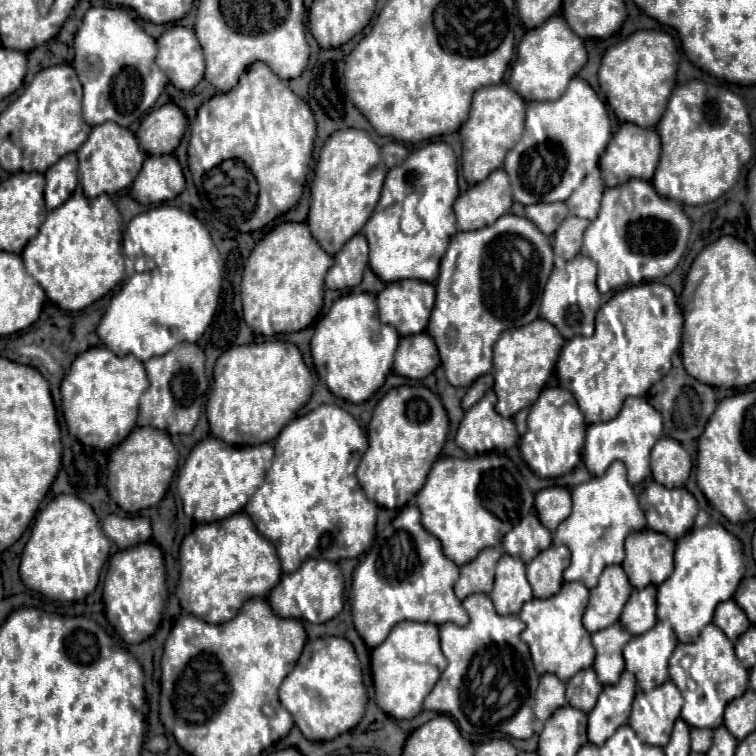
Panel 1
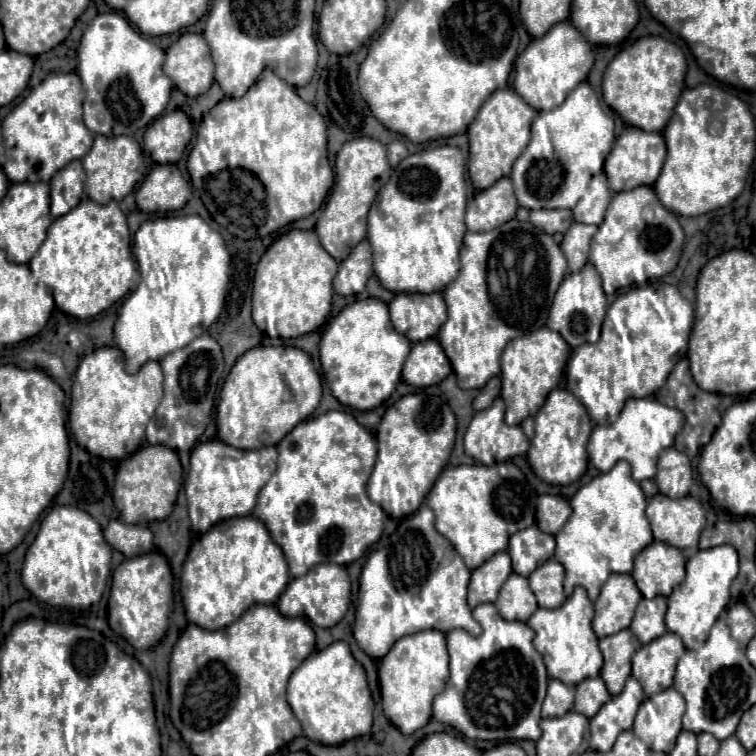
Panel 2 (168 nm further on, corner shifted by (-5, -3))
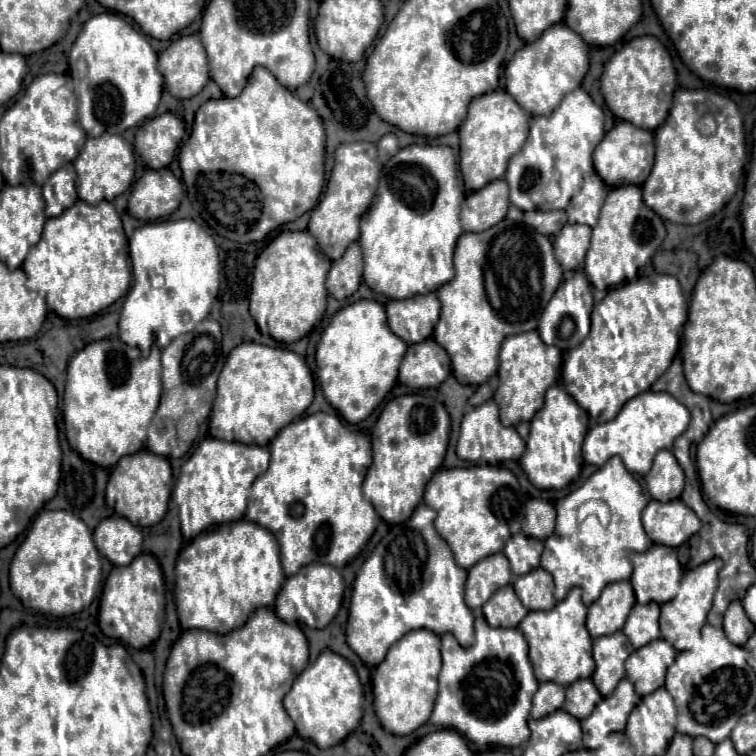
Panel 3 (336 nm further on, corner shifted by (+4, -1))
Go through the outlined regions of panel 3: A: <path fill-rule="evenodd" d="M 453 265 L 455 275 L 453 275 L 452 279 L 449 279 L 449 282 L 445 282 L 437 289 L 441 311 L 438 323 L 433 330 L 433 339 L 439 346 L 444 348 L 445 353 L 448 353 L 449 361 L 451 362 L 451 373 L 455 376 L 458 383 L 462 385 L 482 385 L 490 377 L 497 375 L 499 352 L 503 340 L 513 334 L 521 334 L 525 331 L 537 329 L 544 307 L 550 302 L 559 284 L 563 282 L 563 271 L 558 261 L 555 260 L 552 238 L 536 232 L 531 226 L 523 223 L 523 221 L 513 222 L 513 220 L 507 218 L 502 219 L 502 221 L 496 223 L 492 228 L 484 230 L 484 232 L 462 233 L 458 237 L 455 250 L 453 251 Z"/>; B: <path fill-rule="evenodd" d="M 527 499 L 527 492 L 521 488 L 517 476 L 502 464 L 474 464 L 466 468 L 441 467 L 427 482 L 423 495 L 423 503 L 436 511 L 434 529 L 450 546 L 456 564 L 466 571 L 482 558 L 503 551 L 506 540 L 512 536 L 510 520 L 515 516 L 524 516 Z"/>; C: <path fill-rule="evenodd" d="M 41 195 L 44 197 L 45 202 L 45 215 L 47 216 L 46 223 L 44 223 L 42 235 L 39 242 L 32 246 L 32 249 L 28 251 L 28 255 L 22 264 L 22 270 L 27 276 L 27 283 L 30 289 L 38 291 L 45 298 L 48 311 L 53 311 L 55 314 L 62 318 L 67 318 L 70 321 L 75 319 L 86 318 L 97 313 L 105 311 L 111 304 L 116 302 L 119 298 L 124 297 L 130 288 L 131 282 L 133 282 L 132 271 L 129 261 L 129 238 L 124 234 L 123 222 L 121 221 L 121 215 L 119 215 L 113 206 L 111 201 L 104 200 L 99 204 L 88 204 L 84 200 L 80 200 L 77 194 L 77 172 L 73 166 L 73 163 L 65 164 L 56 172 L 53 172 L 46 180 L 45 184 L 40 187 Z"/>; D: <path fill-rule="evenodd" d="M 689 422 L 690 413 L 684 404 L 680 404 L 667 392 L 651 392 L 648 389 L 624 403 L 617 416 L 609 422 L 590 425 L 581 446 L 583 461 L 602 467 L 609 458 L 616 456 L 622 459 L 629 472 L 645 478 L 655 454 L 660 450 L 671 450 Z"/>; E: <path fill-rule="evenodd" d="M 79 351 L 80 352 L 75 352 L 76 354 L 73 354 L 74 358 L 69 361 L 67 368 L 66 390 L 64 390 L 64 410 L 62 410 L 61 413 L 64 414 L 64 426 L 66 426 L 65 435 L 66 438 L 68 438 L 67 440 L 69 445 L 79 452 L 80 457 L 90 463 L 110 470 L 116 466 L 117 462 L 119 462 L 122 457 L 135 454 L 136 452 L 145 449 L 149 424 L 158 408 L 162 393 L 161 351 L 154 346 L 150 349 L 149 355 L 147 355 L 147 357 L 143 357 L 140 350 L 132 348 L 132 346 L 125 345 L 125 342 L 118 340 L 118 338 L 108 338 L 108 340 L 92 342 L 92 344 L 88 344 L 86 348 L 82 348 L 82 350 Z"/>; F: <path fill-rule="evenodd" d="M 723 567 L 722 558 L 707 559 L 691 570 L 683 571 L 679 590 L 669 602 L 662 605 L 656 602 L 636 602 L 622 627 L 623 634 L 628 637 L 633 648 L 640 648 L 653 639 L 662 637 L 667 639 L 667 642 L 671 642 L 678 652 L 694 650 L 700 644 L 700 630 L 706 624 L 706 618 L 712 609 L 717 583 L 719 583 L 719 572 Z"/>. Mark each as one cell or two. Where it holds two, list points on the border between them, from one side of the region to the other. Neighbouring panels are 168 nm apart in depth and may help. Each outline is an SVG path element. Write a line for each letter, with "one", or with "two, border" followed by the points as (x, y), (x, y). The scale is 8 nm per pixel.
A: one
B: one
C: two, border (79, 199), (62, 213), (47, 218)
D: one
E: one
F: two, border (661, 605), (658, 617), (658, 629), (661, 636)

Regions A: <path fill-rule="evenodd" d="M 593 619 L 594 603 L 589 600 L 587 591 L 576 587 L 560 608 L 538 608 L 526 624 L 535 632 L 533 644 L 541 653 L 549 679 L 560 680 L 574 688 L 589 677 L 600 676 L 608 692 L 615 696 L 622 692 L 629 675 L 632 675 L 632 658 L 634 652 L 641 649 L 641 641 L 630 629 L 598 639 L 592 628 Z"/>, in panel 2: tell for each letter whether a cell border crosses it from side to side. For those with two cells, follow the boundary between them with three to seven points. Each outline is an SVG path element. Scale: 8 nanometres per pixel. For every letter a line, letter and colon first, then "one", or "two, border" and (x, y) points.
A: two, border (599, 639), (597, 645), (603, 660), (599, 672), (600, 675)

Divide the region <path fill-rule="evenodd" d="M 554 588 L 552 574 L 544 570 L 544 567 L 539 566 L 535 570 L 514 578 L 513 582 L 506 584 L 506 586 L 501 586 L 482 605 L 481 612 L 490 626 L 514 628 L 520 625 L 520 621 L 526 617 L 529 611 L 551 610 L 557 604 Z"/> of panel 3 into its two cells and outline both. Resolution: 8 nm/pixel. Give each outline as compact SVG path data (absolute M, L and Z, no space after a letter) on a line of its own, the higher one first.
M537 567L520 577L514 578L513 587L529 611L551 610L556 604L554 581L544 567Z
M511 582L496 590L482 605L481 612L490 626L514 628L520 625L520 621L526 617L529 610L520 601Z

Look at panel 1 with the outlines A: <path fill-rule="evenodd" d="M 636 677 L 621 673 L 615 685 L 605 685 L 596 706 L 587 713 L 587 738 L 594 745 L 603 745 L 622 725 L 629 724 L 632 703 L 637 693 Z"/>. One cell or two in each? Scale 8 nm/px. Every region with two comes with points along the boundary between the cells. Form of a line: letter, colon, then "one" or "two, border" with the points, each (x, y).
A: one

